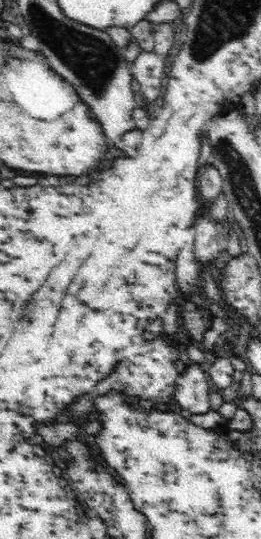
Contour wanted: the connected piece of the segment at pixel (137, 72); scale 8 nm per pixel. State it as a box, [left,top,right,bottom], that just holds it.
[129,50,164,103]

